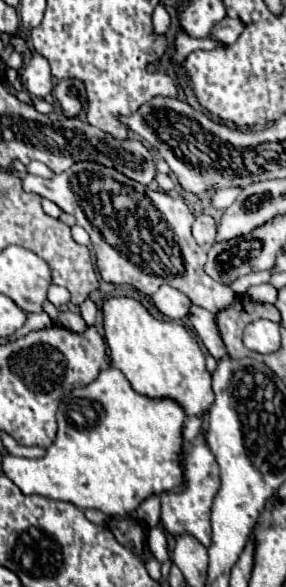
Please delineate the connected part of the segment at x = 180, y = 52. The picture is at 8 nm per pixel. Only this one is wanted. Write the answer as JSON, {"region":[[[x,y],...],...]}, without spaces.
{"region":[[[179,29],[179,33],[175,35],[175,47],[173,47],[173,55],[171,55],[171,63],[179,63],[183,61],[191,51],[195,49],[213,49],[221,43],[217,41],[209,41],[209,39],[191,39],[183,29]]]}

